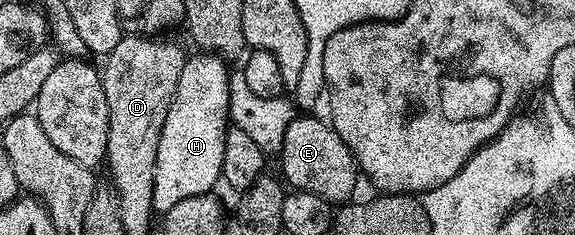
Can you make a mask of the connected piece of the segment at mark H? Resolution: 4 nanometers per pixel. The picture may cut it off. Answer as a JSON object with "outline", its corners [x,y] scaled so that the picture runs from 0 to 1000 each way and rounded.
{"outline":[[[377,234],[325,238],[313,302],[313,353],[306,353],[306,404],[292,455],[292,506],[278,557],[278,609],[271,626],[271,702],[268,711],[268,791],[264,796],[266,885],[285,915],[317,847],[363,826],[372,783],[381,783],[386,745],[390,668],[390,574],[400,515],[398,489],[398,336],[402,298],[393,294],[395,264]]]}

